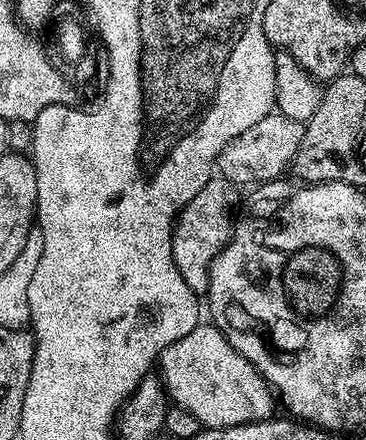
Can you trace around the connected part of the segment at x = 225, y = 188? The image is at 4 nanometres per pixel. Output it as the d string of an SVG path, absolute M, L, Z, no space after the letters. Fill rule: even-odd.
M213 176L206 188L186 204L176 217L176 225L172 227L172 255L174 264L178 264L178 272L182 272L182 280L186 280L197 296L207 295L208 281L212 261L222 252L222 248L232 238L234 219L242 202L242 194L236 183Z

